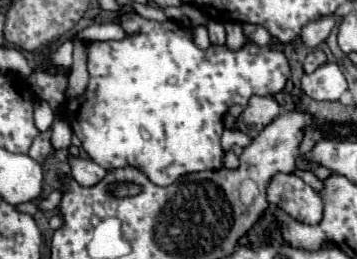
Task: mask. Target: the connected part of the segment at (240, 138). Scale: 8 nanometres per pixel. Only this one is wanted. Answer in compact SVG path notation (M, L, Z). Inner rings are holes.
M225 129L220 138L221 147L223 151L231 151L234 145L240 145L241 147L246 147L251 143L249 136L240 131L231 131Z

